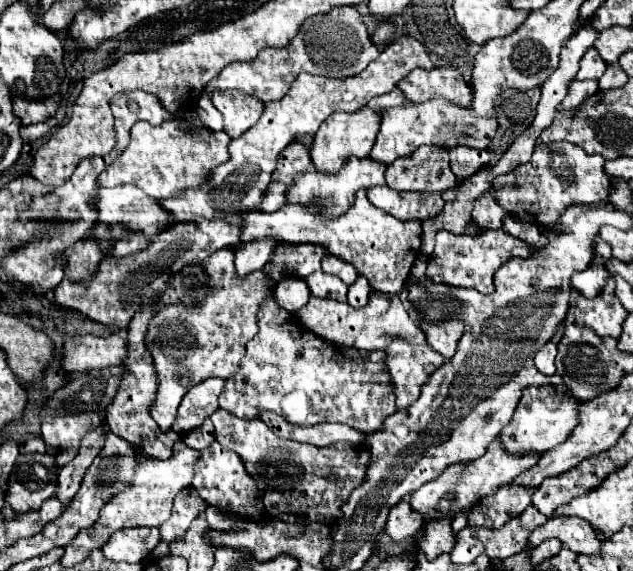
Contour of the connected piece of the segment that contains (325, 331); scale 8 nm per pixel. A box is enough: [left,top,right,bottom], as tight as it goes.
[296,290,426,350]

